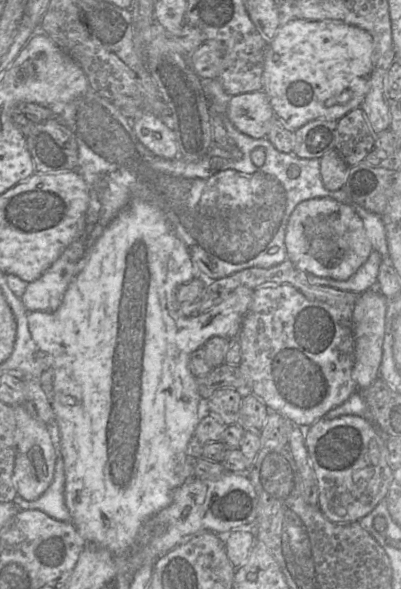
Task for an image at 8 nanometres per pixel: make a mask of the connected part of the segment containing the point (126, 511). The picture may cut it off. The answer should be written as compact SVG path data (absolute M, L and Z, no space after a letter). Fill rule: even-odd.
M133 197L79 261L77 271L68 285L59 308L55 312L28 311L28 326L32 339L37 348L50 355L53 360L51 367L53 395L50 402L60 434L59 449L64 459L65 469L64 497L71 515L71 523L86 543L107 549L117 556L124 555L133 548L145 522L168 507L172 503L174 490L193 478L192 466L187 463L188 448L203 415L205 399L200 396L197 378L190 371L190 355L214 336L228 340L238 336L244 316L253 299L253 289L239 286L226 299L208 311L196 316L183 316L176 301L176 291L179 285L193 278L191 255L174 233L165 213L157 204L140 197Z

